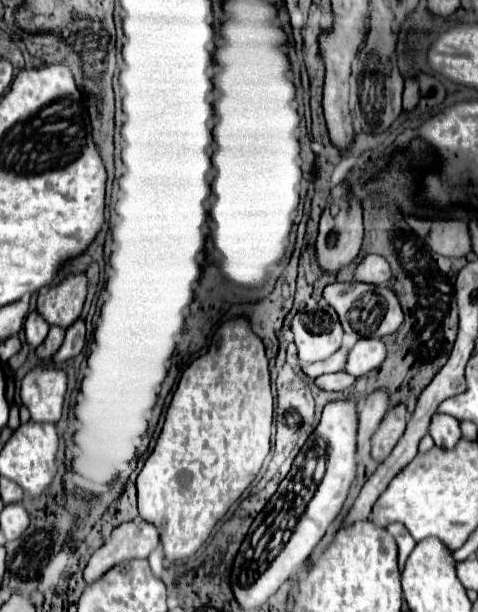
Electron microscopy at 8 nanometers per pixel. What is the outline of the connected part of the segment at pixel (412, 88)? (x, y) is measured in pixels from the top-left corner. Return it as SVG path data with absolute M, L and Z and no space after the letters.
M409 77L405 79L405 91L403 91L403 109L405 111L411 111L415 109L419 103L419 83L417 79Z

